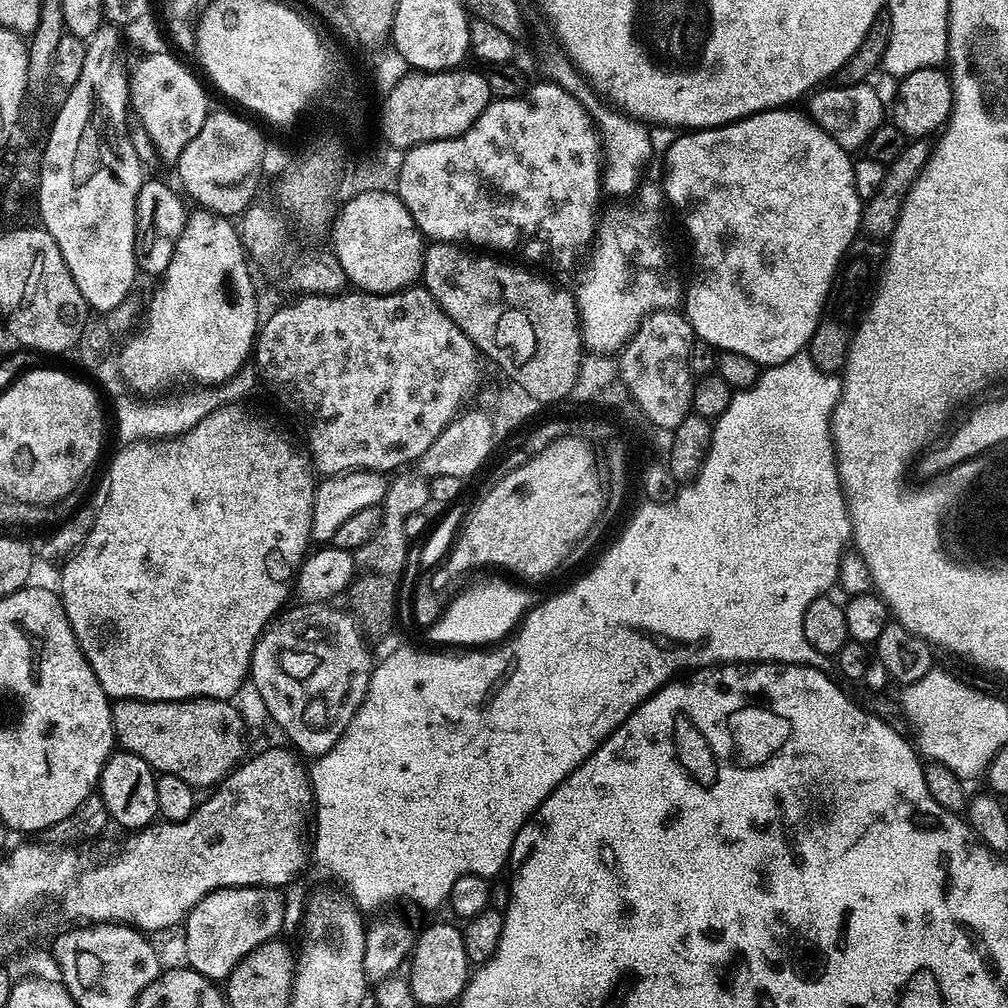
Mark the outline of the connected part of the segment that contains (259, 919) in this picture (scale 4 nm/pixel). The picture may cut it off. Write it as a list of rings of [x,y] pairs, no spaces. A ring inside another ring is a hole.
[[[219,888],[206,898],[202,898],[188,911],[183,921],[184,928],[184,956],[187,967],[193,968],[198,974],[202,974],[207,980],[223,982],[229,974],[238,966],[238,962],[250,950],[262,946],[262,942],[277,939],[281,935],[280,927],[284,924],[284,900],[281,893],[275,888]]]

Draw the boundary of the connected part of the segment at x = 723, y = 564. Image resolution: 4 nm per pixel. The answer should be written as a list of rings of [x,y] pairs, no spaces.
[[[806,354],[795,356],[781,364],[765,367],[752,387],[733,391],[730,406],[726,406],[723,414],[712,424],[712,446],[695,480],[685,483],[677,491],[675,498],[669,504],[644,502],[644,505],[633,514],[632,521],[625,526],[624,533],[617,538],[616,544],[610,545],[601,554],[600,561],[581,580],[574,581],[565,592],[560,592],[557,596],[550,597],[549,600],[542,601],[541,599],[539,603],[531,607],[523,619],[520,620],[514,634],[509,635],[503,643],[499,646],[489,647],[487,650],[464,650],[459,653],[461,656],[447,656],[444,653],[447,651],[444,650],[434,650],[438,652],[419,652],[416,648],[396,648],[381,664],[379,661],[373,667],[372,678],[368,683],[364,700],[358,706],[350,726],[342,734],[342,738],[338,738],[336,745],[325,756],[313,759],[310,764],[310,779],[312,782],[312,795],[314,797],[314,832],[316,828],[314,856],[315,859],[317,856],[326,867],[336,872],[348,883],[349,889],[347,888],[347,891],[350,893],[351,899],[357,908],[361,910],[376,908],[383,900],[394,900],[396,898],[400,900],[413,900],[414,903],[421,904],[424,908],[436,908],[439,904],[443,905],[447,901],[450,894],[450,886],[454,886],[454,882],[458,882],[458,878],[462,878],[466,874],[478,874],[485,878],[499,877],[503,873],[500,871],[503,868],[505,871],[506,865],[509,863],[512,847],[514,846],[514,838],[518,834],[518,830],[522,830],[522,826],[532,817],[532,813],[535,812],[537,806],[552,793],[553,788],[563,784],[571,772],[576,772],[578,766],[582,766],[582,762],[586,762],[588,757],[598,751],[601,744],[608,739],[610,733],[618,730],[620,724],[627,722],[628,716],[632,712],[635,712],[648,697],[655,694],[659,688],[664,687],[677,674],[683,673],[685,670],[699,670],[709,666],[719,666],[733,662],[807,664],[810,668],[819,669],[825,667],[825,657],[820,656],[818,650],[814,650],[810,646],[810,642],[806,642],[806,634],[802,630],[802,618],[806,614],[806,606],[810,606],[810,602],[814,602],[814,598],[833,591],[831,588],[834,588],[838,580],[840,558],[849,547],[852,539],[852,524],[848,520],[848,508],[844,505],[843,492],[840,489],[840,475],[836,469],[836,449],[832,446],[832,411],[835,410],[836,403],[840,397],[841,383],[842,380],[839,375],[818,370],[818,366],[814,366],[814,362]]]

